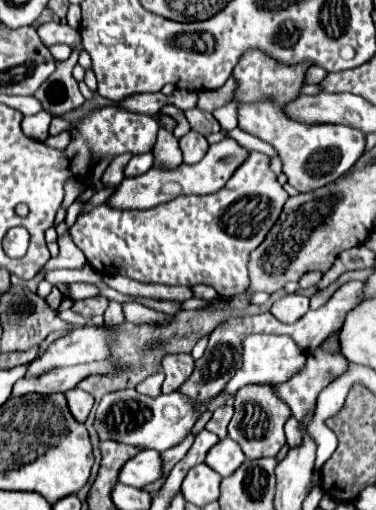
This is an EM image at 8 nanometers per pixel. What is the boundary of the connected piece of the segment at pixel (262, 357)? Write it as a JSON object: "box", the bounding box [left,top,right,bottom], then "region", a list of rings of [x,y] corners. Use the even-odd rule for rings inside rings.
{"box":[220,334,306,394],"region":[[[252,334],[244,338],[244,364],[234,374],[234,378],[226,384],[220,394],[236,394],[236,390],[250,384],[276,384],[288,380],[294,372],[302,368],[306,354],[292,342],[288,336],[268,336],[268,334]]]}

